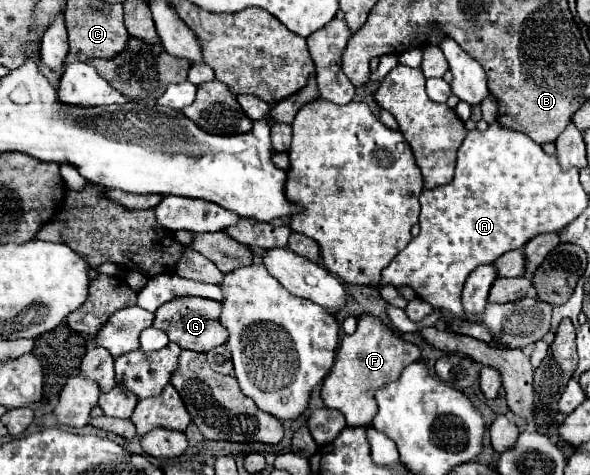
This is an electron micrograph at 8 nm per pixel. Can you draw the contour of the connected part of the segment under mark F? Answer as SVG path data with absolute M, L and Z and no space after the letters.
M365 313L359 317L357 331L353 335L343 337L335 365L331 367L329 375L323 381L321 399L327 407L341 411L349 427L367 427L371 425L377 413L377 403L373 399L373 393L381 385L395 381L401 375L401 371L407 365L415 363L417 359L419 359L419 349L413 343L403 341L399 335L395 335L393 329L385 327L377 317Z

